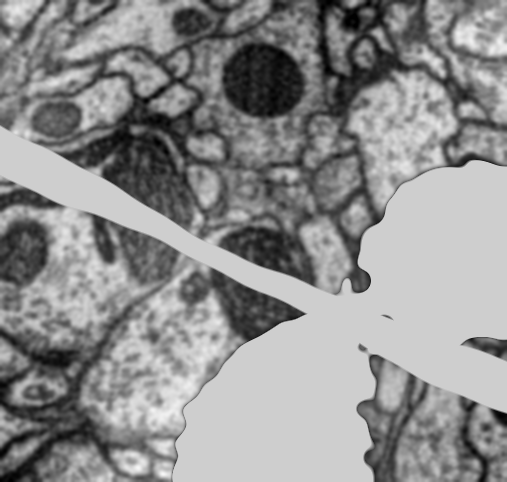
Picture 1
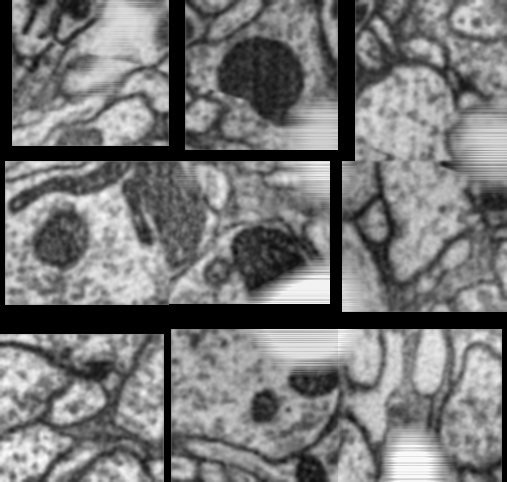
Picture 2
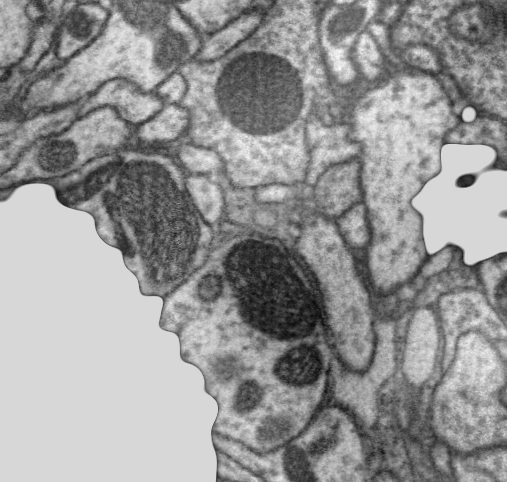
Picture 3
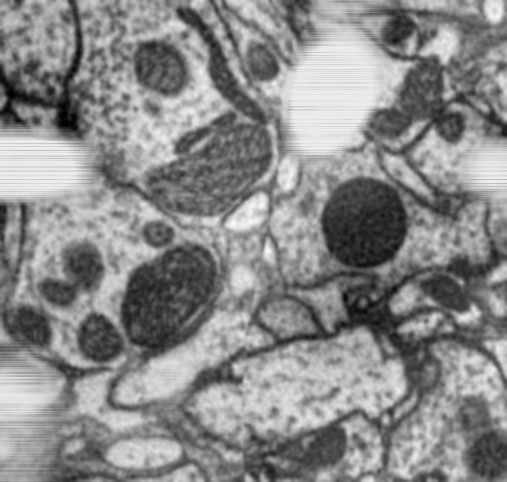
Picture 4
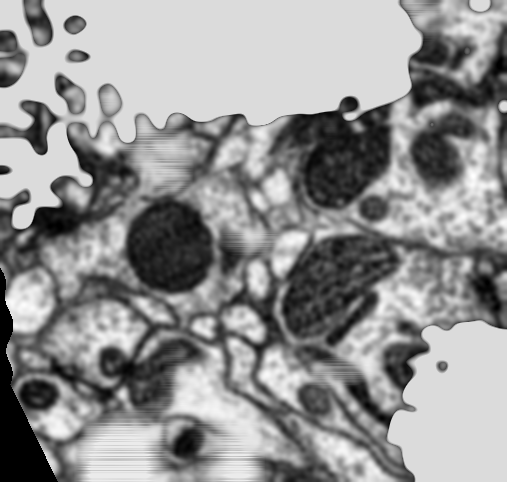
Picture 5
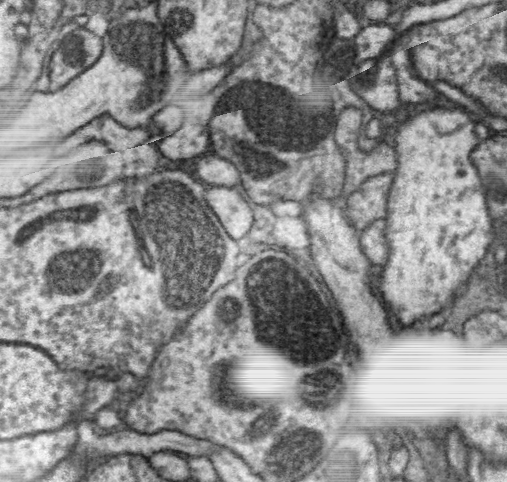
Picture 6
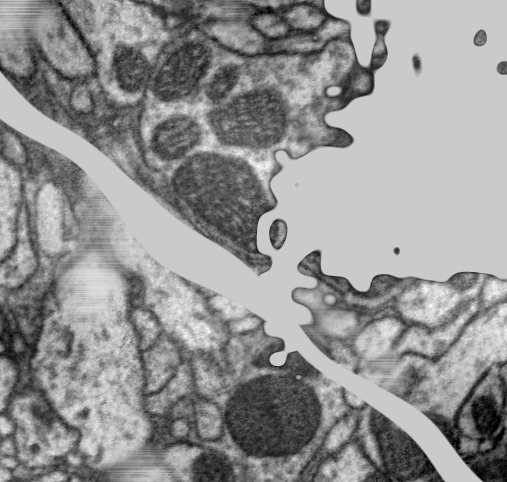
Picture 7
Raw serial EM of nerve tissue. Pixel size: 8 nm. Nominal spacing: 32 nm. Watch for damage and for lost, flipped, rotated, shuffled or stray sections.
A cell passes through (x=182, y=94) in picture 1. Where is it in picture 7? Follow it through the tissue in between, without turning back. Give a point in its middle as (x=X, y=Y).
(x=373, y=341)

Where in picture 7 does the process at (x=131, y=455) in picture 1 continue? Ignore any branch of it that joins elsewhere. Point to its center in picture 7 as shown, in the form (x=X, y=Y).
(x=300, y=16)

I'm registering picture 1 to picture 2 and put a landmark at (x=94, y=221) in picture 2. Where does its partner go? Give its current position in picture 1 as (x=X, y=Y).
(x=55, y=239)

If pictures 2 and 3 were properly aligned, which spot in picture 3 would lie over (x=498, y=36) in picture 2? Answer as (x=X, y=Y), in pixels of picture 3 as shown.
(x=495, y=41)

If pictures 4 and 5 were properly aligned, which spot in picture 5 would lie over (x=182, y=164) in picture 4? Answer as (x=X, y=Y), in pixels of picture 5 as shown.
(x=364, y=280)

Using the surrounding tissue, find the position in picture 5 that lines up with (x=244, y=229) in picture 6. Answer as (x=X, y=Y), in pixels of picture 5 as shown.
(x=297, y=232)

